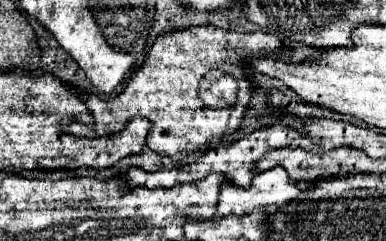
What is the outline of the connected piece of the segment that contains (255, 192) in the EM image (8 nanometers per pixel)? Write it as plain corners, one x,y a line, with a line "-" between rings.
273,166
265,172
255,174
251,188
239,188
223,184
219,194
219,216
245,216
255,208
287,206
297,198
299,192
313,186
313,182
291,180
283,166

